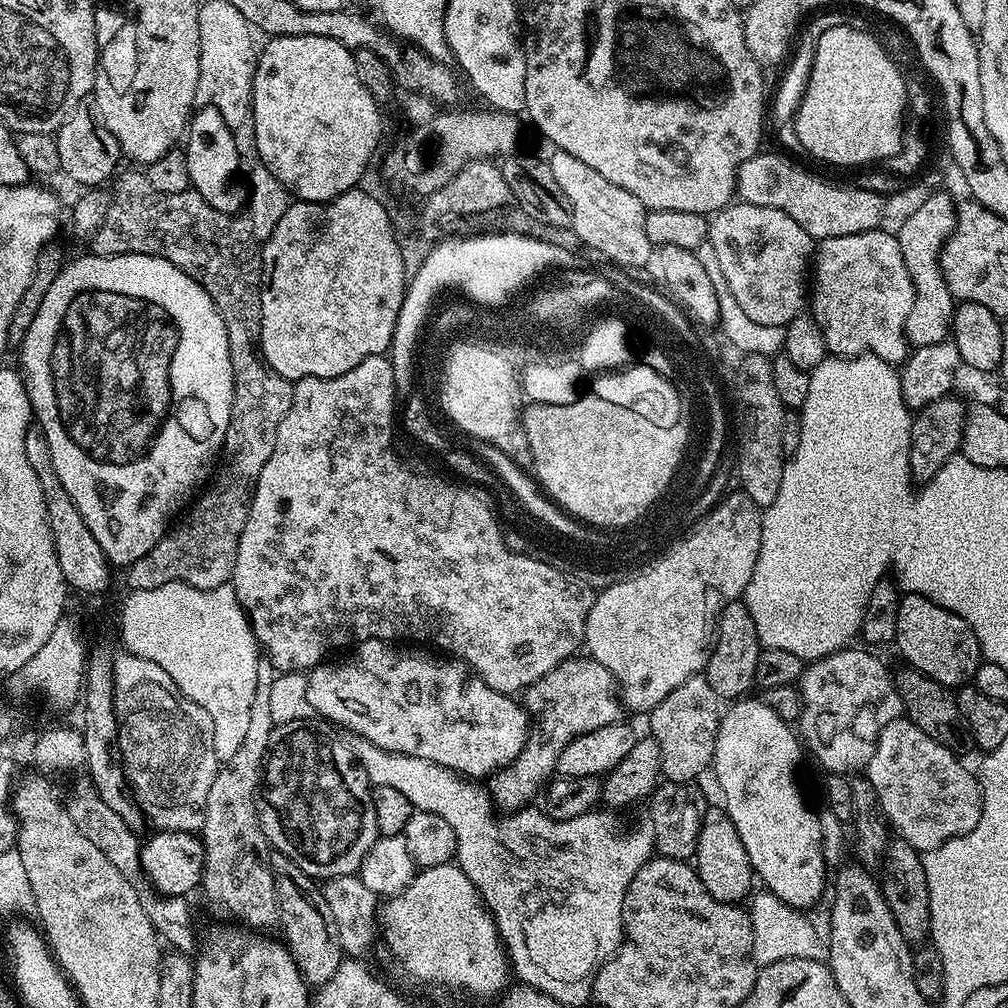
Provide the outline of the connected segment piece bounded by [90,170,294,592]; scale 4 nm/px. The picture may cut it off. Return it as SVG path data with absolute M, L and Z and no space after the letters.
M121 171L115 177L116 189L111 189L106 214L96 233L90 237L91 251L98 256L121 256L122 254L157 256L178 266L178 270L182 270L187 276L194 278L194 282L201 284L206 294L210 294L214 306L224 319L230 362L236 379L236 393L232 399L232 417L230 426L226 430L224 446L220 449L218 463L215 465L210 483L199 493L200 501L192 509L191 507L187 509L188 517L177 528L175 525L164 533L164 537L156 543L154 550L138 558L138 562L128 565L126 575L128 575L129 585L127 587L137 592L162 586L166 582L182 582L200 590L210 590L231 581L238 554L238 542L242 538L242 530L250 514L250 506L256 493L256 483L262 474L262 466L266 466L274 450L278 426L292 405L294 384L293 381L279 376L260 353L260 319L262 318L260 289L264 282L264 267L258 251L258 241L254 238L247 215L214 210L214 206L210 206L206 198L191 190L182 194L153 192L144 172L132 171L136 172Z

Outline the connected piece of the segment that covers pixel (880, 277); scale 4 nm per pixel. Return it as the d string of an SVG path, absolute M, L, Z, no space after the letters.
M875 228L862 234L842 234L838 238L826 238L819 241L814 252L814 275L810 280L810 315L818 322L822 334L826 338L826 346L833 356L860 356L863 352L868 352L872 356L877 356L893 366L903 365L908 359L910 345L904 337L904 327L906 318L910 318L910 306L914 306L914 282L910 278L910 270L906 270L906 262L902 258L900 241L895 235L884 232L880 228Z

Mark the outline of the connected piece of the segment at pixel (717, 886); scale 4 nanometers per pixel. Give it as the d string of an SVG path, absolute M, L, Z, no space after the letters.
M723 807L711 808L703 813L700 822L694 867L702 878L702 886L710 890L713 898L723 904L740 904L743 896L745 899L754 888L752 863L746 854L746 846L742 846L742 838L738 838L738 826L734 826Z

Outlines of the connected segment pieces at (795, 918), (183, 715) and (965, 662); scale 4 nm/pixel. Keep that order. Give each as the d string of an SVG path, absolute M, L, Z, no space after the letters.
M756 890L751 893L752 929L754 930L754 950L752 959L757 965L773 964L779 960L806 958L807 960L827 961L828 946L825 937L807 920L805 913L798 908L791 908L782 898L767 890Z
M124 650L114 659L114 698L120 762L139 811L162 832L199 833L206 798L221 761L214 750L214 722L198 702L190 702L158 666Z
M904 594L900 597L898 606L898 622L896 623L895 647L900 647L900 652L905 656L907 663L916 668L922 674L934 678L934 682L949 686L964 686L975 677L978 666L982 663L978 638L974 638L974 630L966 626L958 614L938 606L933 600L927 600L924 596Z

